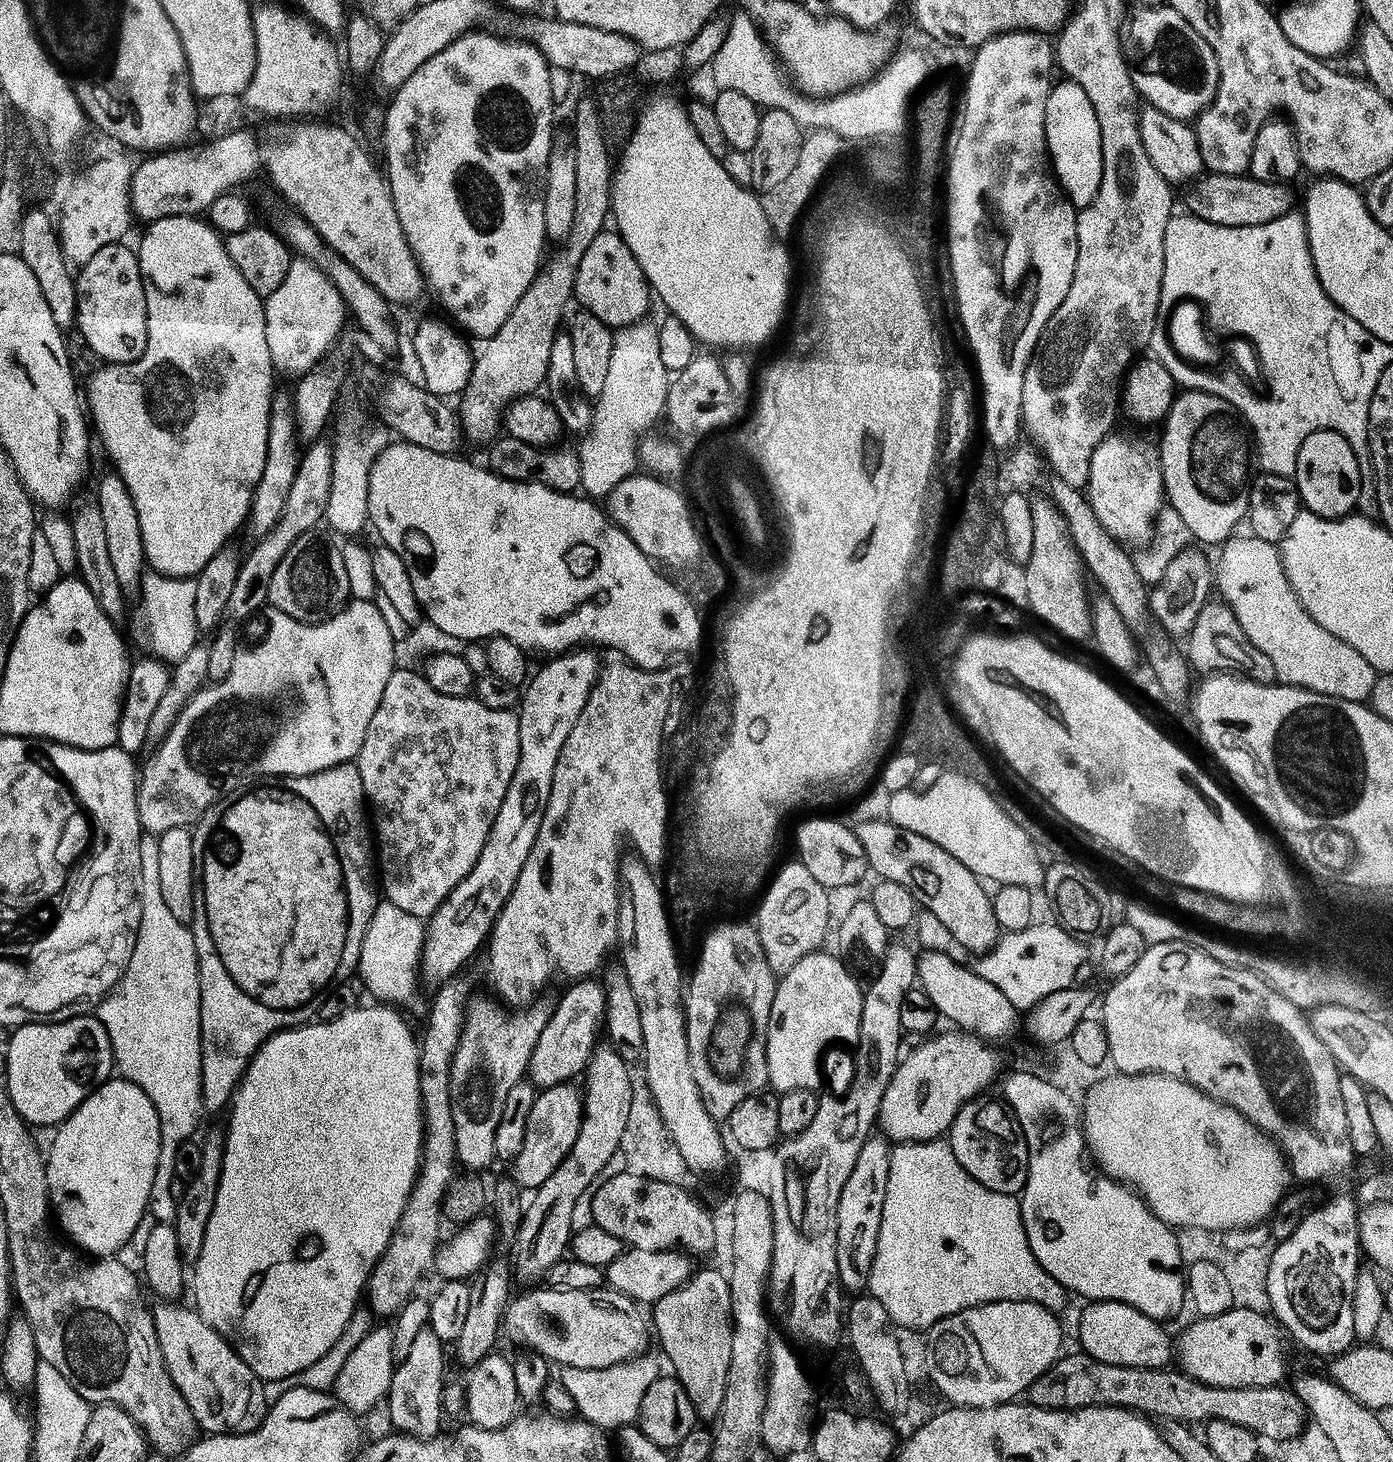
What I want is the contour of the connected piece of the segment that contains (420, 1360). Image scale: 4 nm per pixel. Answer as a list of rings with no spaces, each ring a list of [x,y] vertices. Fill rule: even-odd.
[[[424,1327],[415,1335],[410,1352],[395,1365],[386,1397],[393,1429],[405,1436],[427,1438],[441,1431],[441,1394],[444,1392],[444,1348],[438,1334],[431,1327]]]

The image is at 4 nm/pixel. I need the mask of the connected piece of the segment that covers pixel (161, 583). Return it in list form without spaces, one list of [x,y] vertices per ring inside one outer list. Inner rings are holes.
[[[149,571],[138,585],[140,604],[144,607],[144,624],[148,627],[151,650],[164,662],[181,660],[198,643],[198,629],[194,618],[194,597],[199,586],[187,576],[162,576]]]

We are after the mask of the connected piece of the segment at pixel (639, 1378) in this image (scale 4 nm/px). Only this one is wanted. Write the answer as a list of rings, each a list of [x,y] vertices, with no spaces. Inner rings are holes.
[[[641,1354],[609,1368],[564,1368],[558,1378],[562,1386],[570,1390],[576,1403],[576,1412],[583,1419],[605,1430],[619,1430],[625,1424],[637,1423],[642,1394],[646,1394],[646,1390],[650,1390],[650,1382],[661,1375],[662,1368],[656,1365],[654,1357],[648,1355]]]

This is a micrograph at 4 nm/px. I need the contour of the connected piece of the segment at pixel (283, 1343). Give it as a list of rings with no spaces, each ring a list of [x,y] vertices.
[[[368,1002],[365,1008],[361,1006],[349,1007],[340,1015],[333,1016],[332,1019],[325,1019],[320,1024],[317,1022],[309,1022],[301,1024],[295,1028],[282,1028],[275,1032],[273,1036],[268,1037],[252,1059],[248,1062],[248,1069],[244,1075],[240,1077],[240,1083],[237,1084],[235,1091],[232,1094],[230,1107],[228,1112],[228,1130],[224,1137],[224,1157],[222,1158],[222,1166],[220,1167],[220,1181],[216,1187],[216,1197],[214,1198],[214,1210],[210,1214],[210,1222],[206,1222],[206,1238],[202,1238],[202,1250],[198,1254],[198,1258],[194,1262],[193,1270],[190,1272],[190,1296],[194,1301],[194,1307],[198,1315],[200,1315],[208,1325],[214,1330],[218,1330],[218,1334],[222,1334],[222,1338],[226,1338],[239,1356],[246,1362],[246,1366],[250,1366],[250,1370],[254,1370],[254,1374],[260,1377],[261,1380],[267,1382],[269,1380],[281,1380],[282,1378],[290,1378],[294,1374],[298,1374],[302,1370],[306,1370],[306,1366],[314,1366],[314,1362],[318,1362],[318,1358],[322,1358],[326,1354],[326,1350],[330,1350],[330,1346],[334,1346],[334,1342],[338,1342],[338,1338],[342,1334],[342,1330],[346,1330],[346,1326],[350,1322],[350,1318],[358,1311],[359,1302],[362,1300],[362,1293],[365,1291],[368,1275],[372,1273],[372,1268],[378,1262],[378,1258],[386,1250],[386,1246],[390,1242],[390,1238],[394,1234],[394,1230],[398,1226],[398,1218],[402,1218],[402,1210],[408,1201],[408,1195],[413,1186],[416,1185],[416,1171],[420,1168],[420,1148],[424,1145],[424,1111],[420,1108],[420,1054],[418,1051],[418,1036],[412,1033],[410,1025],[404,1021],[403,1011],[397,1010],[395,1007],[389,1006],[384,1002]]]

